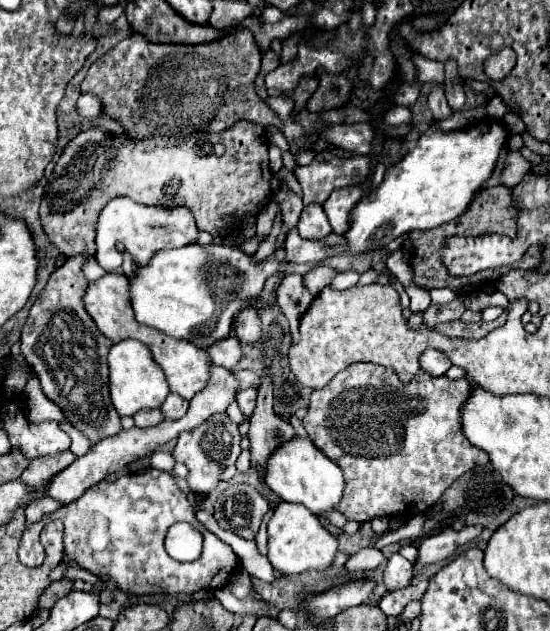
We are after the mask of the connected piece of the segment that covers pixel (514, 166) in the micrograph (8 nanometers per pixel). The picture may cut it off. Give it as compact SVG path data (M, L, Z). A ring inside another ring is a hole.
M512 152L506 160L506 170L502 172L502 184L508 188L514 188L516 184L522 182L522 178L530 170L532 170L532 164L520 152Z

